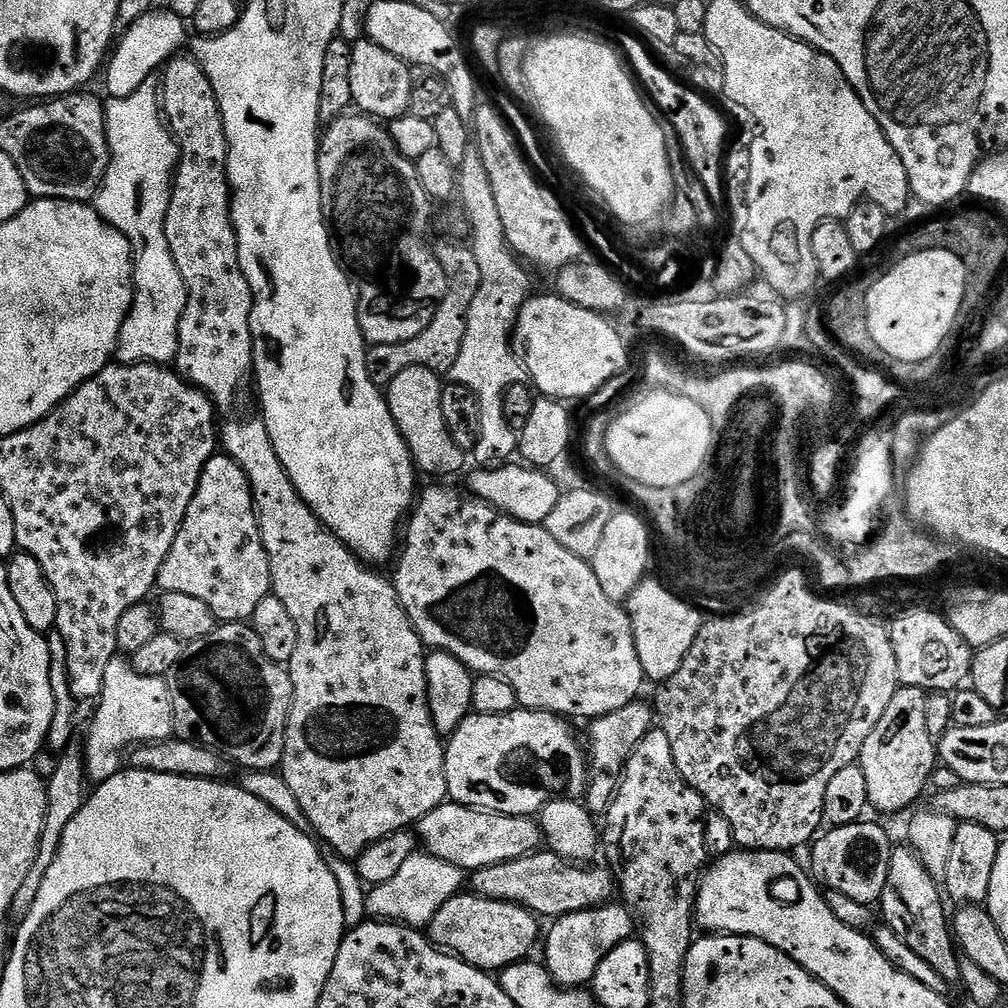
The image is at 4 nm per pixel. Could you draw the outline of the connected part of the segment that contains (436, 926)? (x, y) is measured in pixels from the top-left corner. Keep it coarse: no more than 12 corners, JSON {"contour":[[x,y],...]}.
{"contour":[[475,894],[426,925],[435,947],[489,974],[533,955],[536,913]]}

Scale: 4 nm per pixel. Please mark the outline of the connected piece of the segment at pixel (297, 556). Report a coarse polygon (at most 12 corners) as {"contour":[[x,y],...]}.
{"contour":[[246,474],[298,626],[282,775],[355,858],[448,800],[426,645],[294,490]]}

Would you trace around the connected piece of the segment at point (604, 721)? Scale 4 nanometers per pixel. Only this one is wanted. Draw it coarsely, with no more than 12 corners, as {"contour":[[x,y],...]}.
{"contour":[[633,702],[587,725],[586,807],[608,811],[653,709]]}

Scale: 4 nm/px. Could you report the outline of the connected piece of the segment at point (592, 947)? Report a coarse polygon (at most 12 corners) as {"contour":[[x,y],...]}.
{"contour":[[623,903],[566,914],[542,963],[565,988],[591,985],[602,958],[633,939]]}

